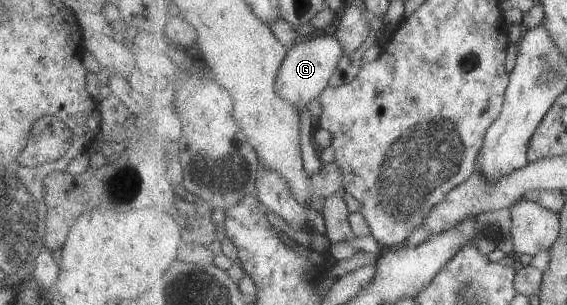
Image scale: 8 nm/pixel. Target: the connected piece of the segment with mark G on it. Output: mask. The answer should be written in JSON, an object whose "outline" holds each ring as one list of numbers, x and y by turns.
{"outline":[[317,32,289,49,277,75,276,91,298,110,308,107,310,101,318,100,321,93,328,87,330,77,338,69,338,63,344,54,343,45,338,38]]}

